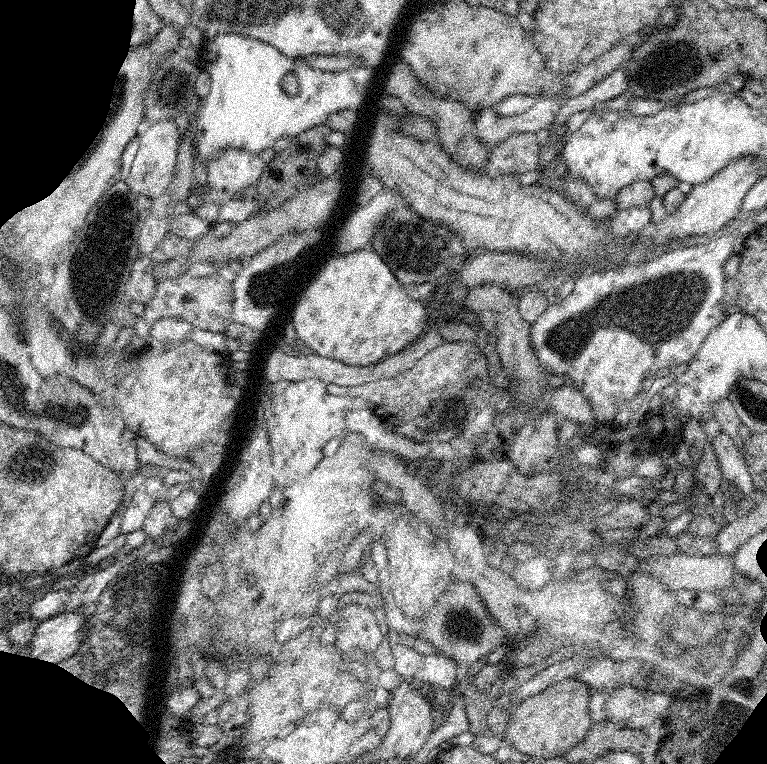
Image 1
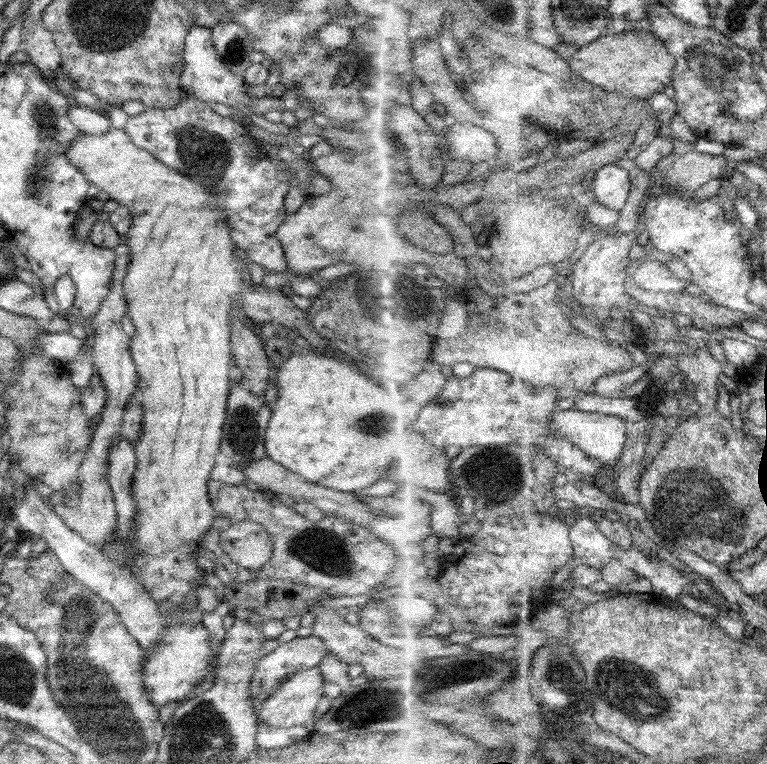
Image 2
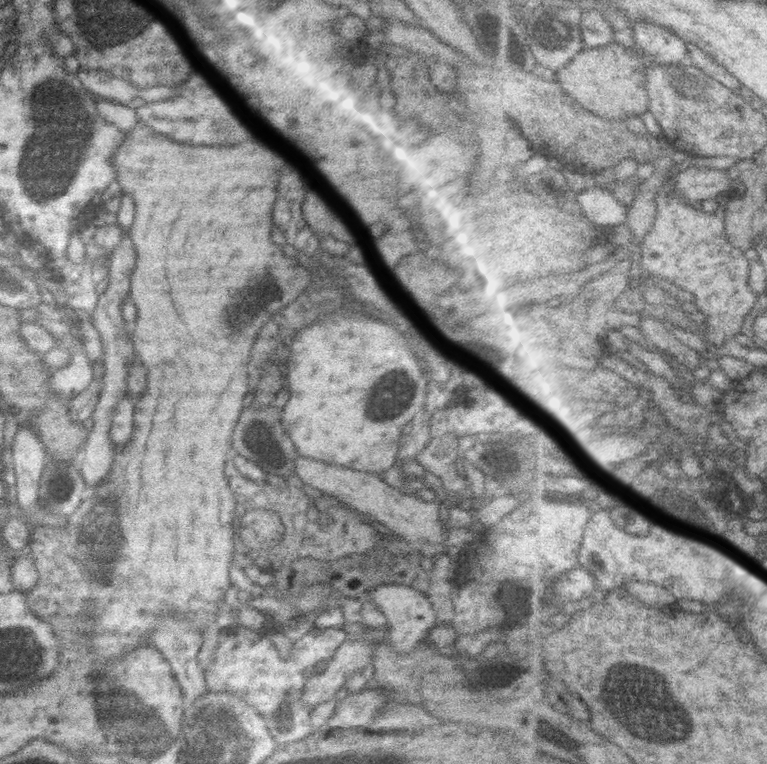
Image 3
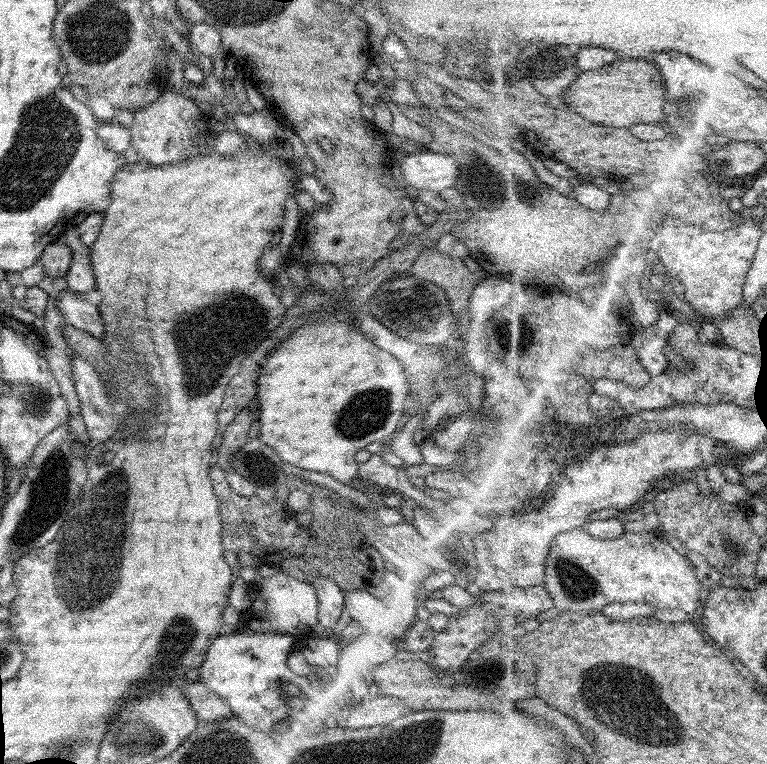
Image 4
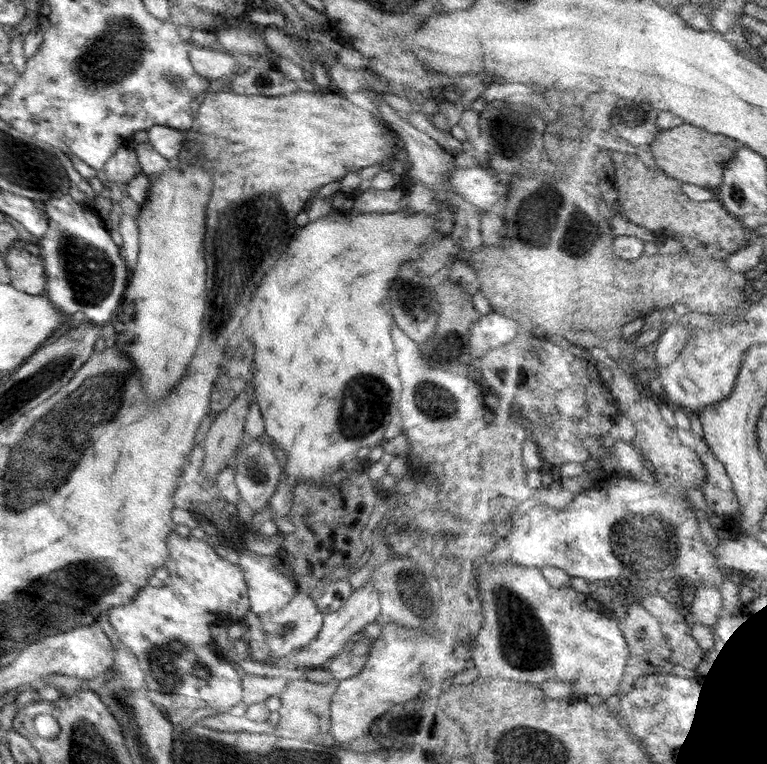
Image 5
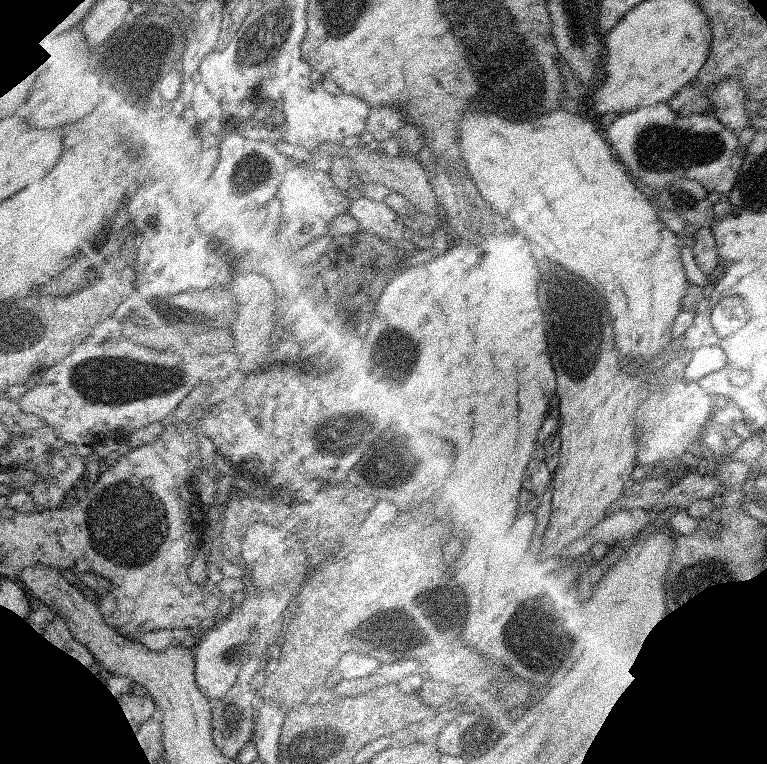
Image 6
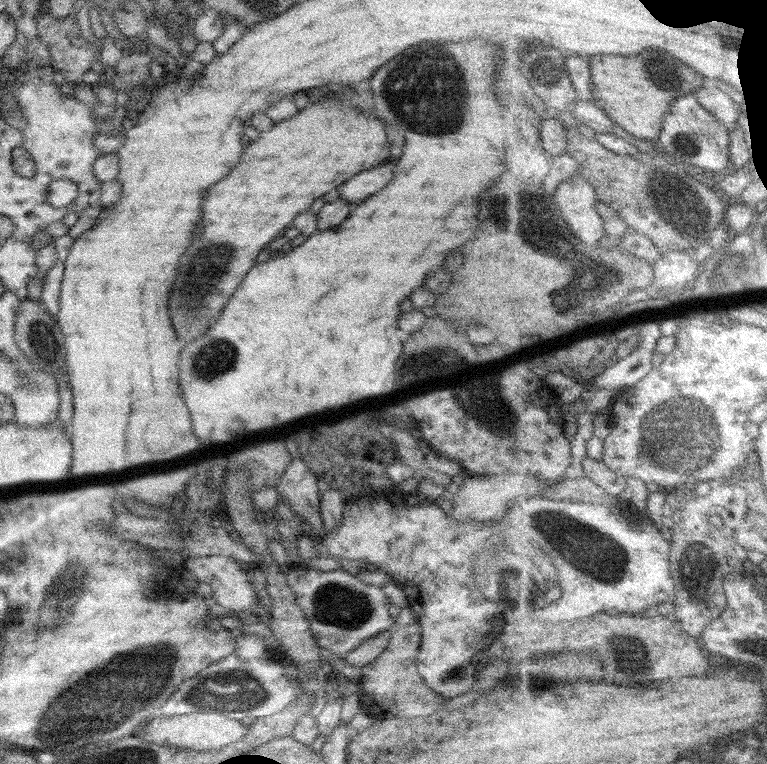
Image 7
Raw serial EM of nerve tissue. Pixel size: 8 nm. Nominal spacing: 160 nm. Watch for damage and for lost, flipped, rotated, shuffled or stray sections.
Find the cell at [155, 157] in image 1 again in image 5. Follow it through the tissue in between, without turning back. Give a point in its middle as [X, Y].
[360, 608]

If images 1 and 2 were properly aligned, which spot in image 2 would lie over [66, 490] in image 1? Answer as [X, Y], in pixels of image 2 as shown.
[626, 645]

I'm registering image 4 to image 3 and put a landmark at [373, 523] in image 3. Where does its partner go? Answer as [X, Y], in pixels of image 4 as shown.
[348, 531]

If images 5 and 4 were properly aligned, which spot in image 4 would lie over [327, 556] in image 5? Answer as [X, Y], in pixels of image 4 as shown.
[358, 538]

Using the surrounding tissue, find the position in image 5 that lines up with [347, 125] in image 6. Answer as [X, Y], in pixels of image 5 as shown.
[184, 548]

